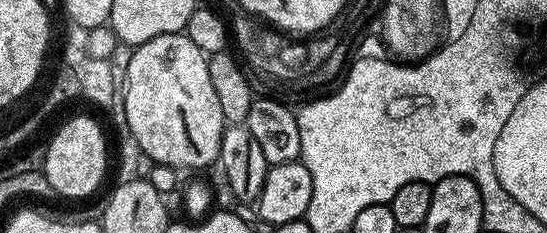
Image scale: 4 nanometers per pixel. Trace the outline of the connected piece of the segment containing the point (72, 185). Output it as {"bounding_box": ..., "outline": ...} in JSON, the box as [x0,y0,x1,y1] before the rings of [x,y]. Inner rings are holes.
{"bounding_box":[42,118,107,198],"outline":[[[71,118],[46,143],[47,155],[42,169],[52,191],[63,198],[87,198],[107,174],[107,138],[91,118]]]}

